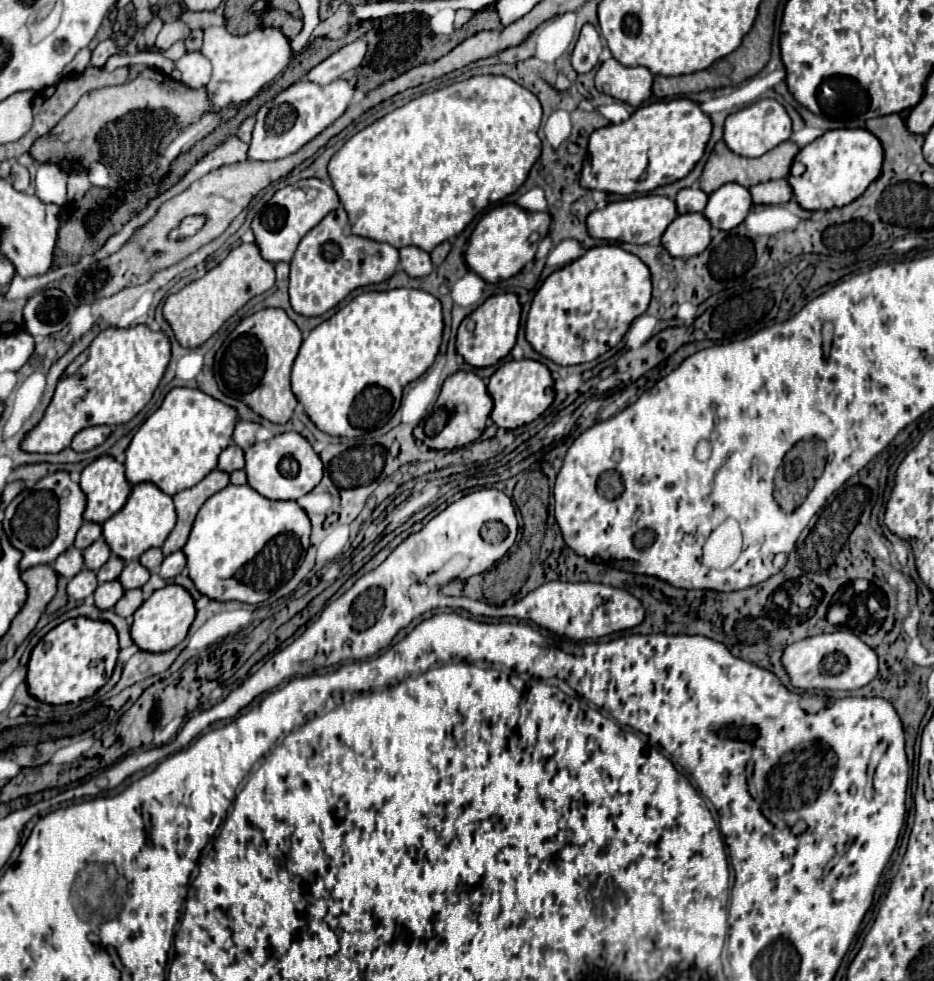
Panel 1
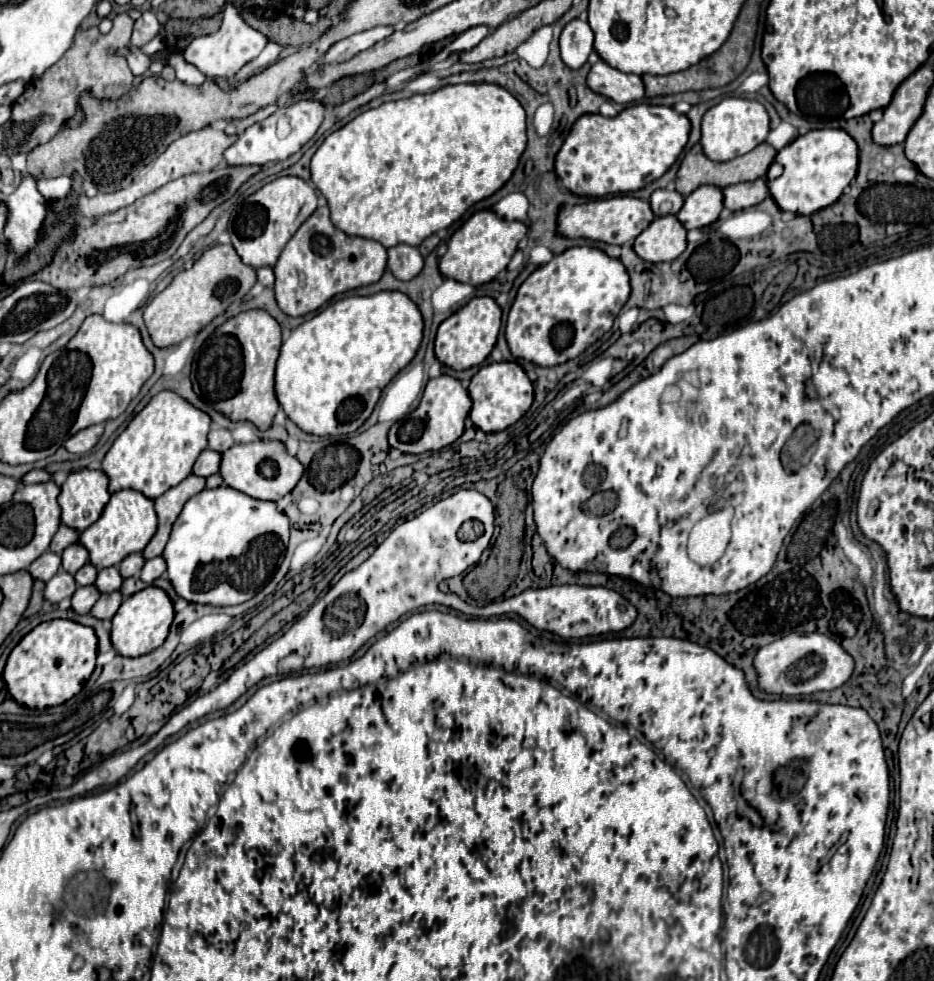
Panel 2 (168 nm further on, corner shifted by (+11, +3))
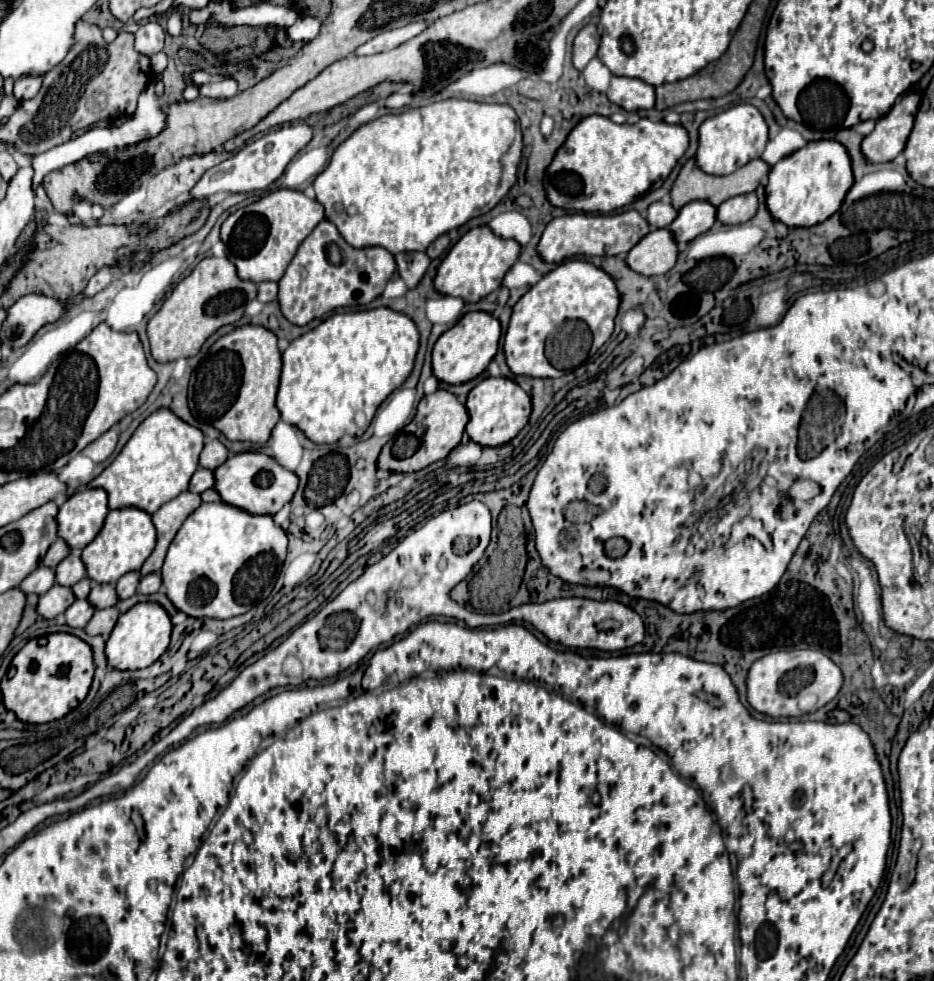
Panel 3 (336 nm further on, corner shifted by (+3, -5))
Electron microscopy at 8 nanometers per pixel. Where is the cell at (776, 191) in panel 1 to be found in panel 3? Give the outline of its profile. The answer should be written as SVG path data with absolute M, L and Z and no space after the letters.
M745 193L723 201L717 207L717 221L721 221L723 225L739 225L749 221L755 213L757 213L757 197L755 193Z

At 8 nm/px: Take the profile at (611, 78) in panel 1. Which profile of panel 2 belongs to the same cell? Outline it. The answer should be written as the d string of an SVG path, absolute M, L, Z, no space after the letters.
M597 61L591 65L587 75L587 87L599 95L609 97L615 103L633 103L643 97L643 81L639 75L623 73L605 61Z

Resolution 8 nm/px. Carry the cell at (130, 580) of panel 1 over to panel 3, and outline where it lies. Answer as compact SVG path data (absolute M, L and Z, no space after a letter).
M93 583L87 601L89 601L95 609L107 609L107 607L113 607L113 605L117 605L115 587L109 585L109 583L103 583L103 585Z

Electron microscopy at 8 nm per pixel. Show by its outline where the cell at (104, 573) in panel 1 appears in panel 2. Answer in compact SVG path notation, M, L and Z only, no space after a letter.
M87 563L87 565L83 565L83 567L75 573L75 581L77 581L79 585L91 585L91 583L95 583L95 575L97 575L95 565Z

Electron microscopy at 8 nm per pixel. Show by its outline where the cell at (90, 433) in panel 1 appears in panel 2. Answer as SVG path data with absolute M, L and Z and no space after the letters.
M91 425L87 429L81 429L71 439L67 439L65 449L71 453L85 453L97 445L101 433L103 433L103 425Z

